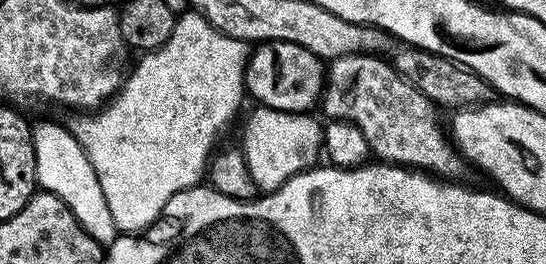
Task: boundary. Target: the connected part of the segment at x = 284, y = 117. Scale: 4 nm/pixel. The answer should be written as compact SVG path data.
M255 106L256 108L249 117L244 129L244 144L242 150L249 167L249 173L259 192L263 194L276 193L299 173L308 172L319 164L319 157L325 146L325 128L318 123L311 114L295 114L272 110L266 106Z

